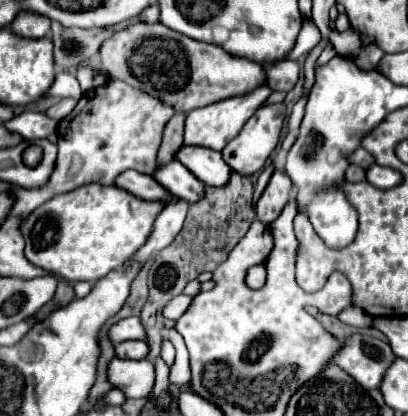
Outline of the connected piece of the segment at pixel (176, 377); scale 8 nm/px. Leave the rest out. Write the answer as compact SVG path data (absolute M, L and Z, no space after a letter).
M173 327L167 331L167 337L169 341L173 343L175 347L175 365L170 367L169 380L171 384L185 385L191 380L191 370L189 364L189 353L185 343L183 343L183 337L179 337L179 331L173 331Z

